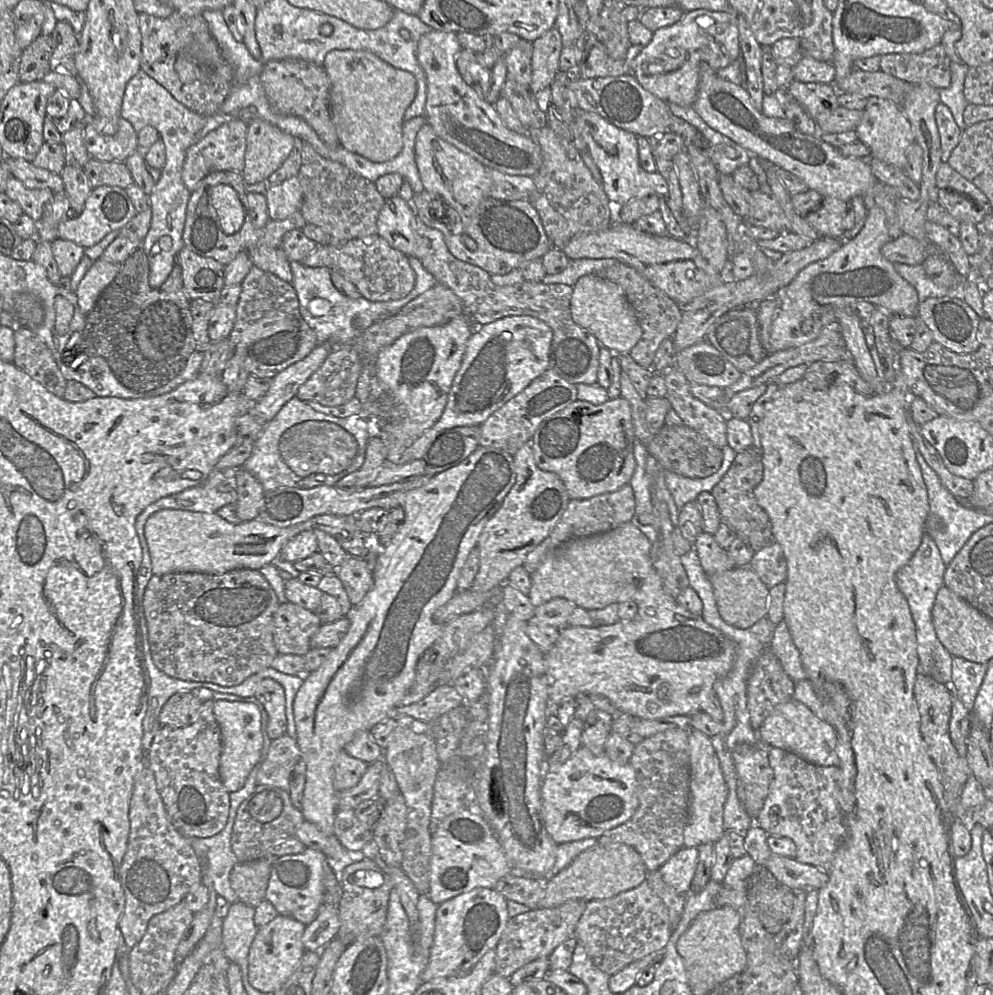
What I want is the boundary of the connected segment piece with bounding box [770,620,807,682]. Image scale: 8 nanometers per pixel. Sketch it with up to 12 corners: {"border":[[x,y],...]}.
{"border":[[784,620],[775,625],[770,651],[794,682],[807,678]]}

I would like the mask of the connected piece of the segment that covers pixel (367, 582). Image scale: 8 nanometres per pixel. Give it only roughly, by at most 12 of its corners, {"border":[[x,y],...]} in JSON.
{"border":[[348,555],[337,570],[352,605],[373,585],[363,558]]}

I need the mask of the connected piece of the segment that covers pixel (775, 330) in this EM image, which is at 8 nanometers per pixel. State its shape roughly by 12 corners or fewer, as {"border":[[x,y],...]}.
{"border":[[876,205],[854,238],[778,297],[767,355],[815,340],[839,309],[917,316],[917,290],[881,253]]}

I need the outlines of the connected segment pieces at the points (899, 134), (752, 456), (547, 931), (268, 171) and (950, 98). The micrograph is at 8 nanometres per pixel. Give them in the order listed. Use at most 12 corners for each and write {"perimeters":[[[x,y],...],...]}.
{"perimeters":[[[869,97],[855,128],[871,157],[905,167],[915,135],[901,107]],[[762,447],[736,455],[711,491],[721,514],[755,551],[775,542],[757,503]],[[586,903],[510,918],[494,972],[510,978],[574,937]],[[262,119],[248,125],[246,185],[265,181],[294,137]],[[951,61],[951,84],[939,90],[941,103],[949,107],[962,131],[968,105],[964,82],[969,68]]]}

